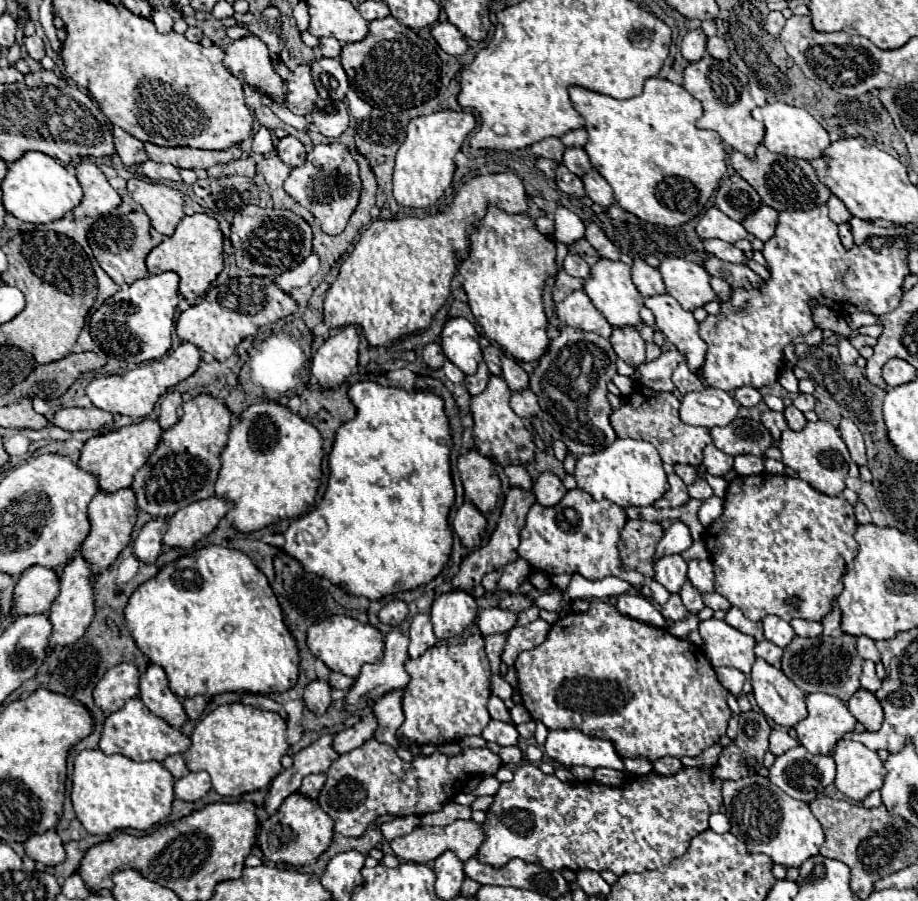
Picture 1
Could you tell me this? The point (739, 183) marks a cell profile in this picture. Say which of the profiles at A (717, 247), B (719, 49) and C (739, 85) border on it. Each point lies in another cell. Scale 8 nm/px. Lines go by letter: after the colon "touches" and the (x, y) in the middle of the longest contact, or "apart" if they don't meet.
A: apart
B: apart
C: apart

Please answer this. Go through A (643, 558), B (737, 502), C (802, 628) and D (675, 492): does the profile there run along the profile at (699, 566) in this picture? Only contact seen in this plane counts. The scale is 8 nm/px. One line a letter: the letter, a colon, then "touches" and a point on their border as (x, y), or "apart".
A: apart
B: touches (713, 573)
C: apart
D: apart

